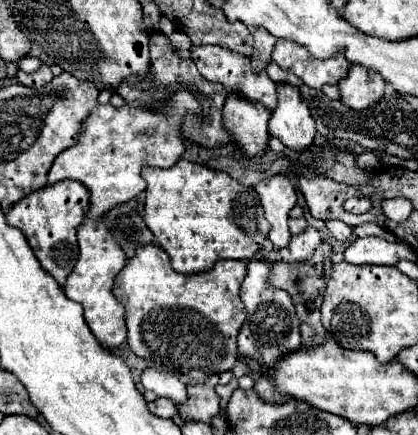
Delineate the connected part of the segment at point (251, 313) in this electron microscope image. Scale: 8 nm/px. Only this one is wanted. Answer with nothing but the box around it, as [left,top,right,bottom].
[239,261,301,367]

